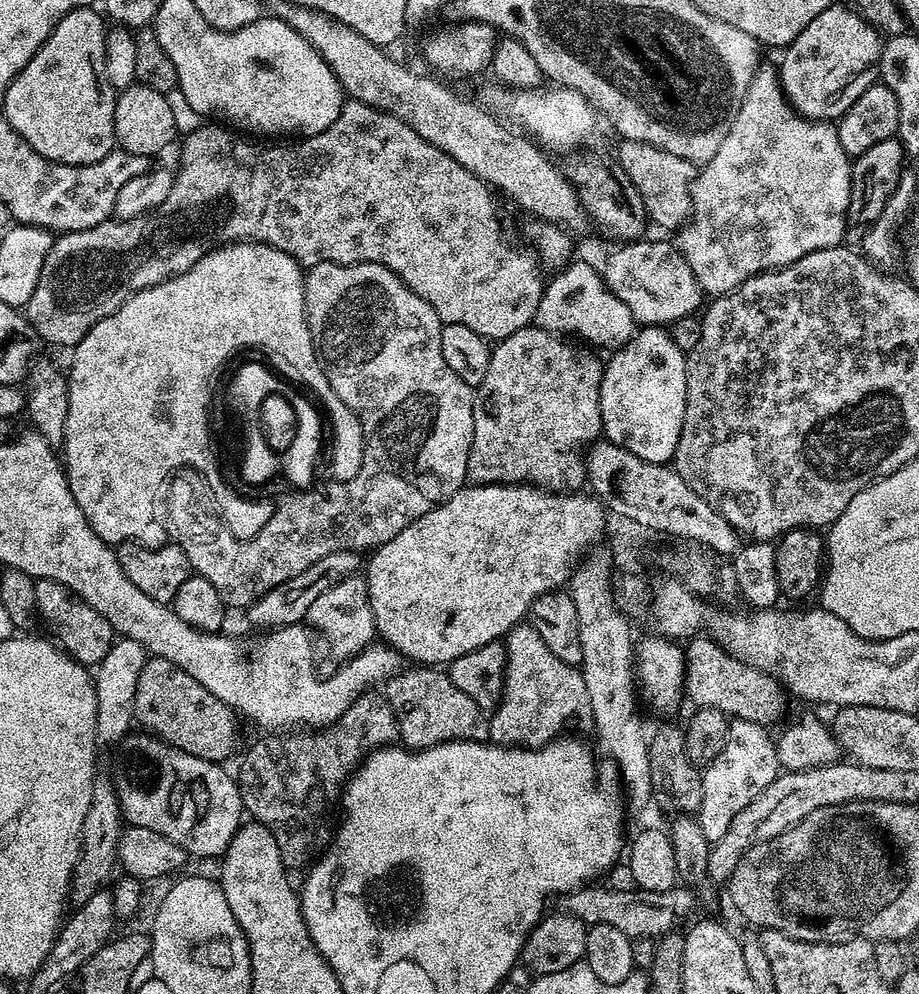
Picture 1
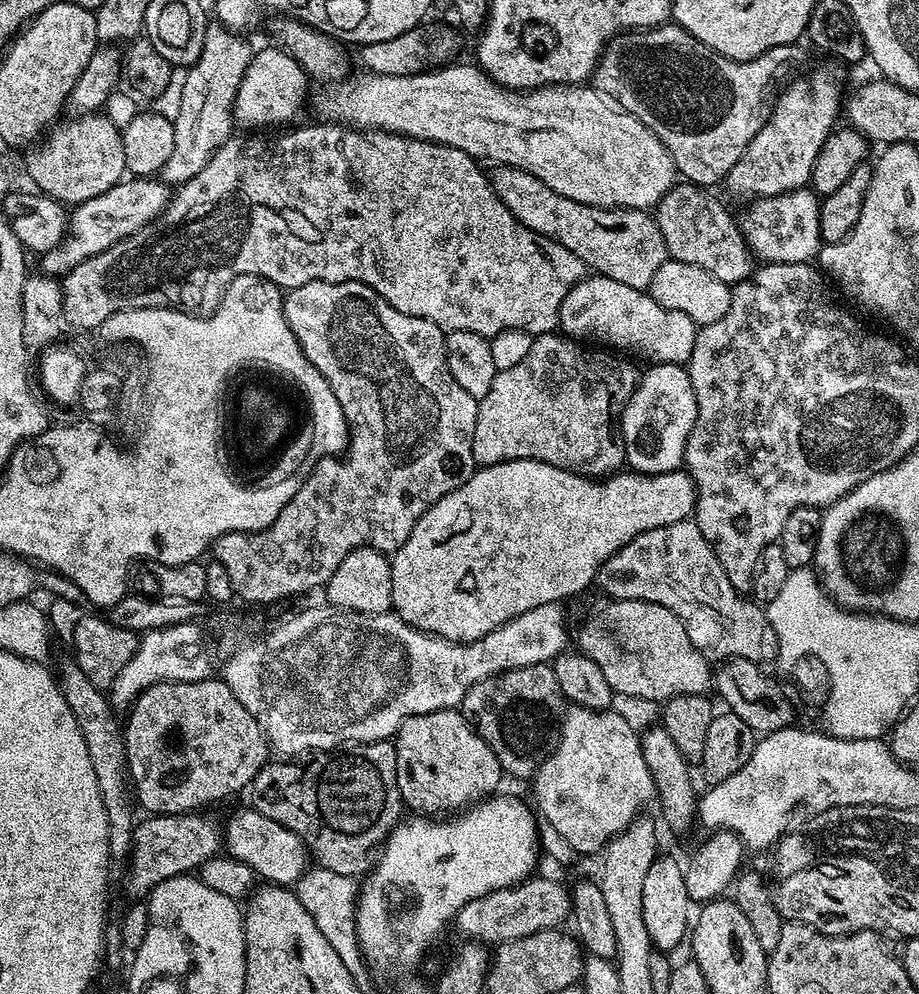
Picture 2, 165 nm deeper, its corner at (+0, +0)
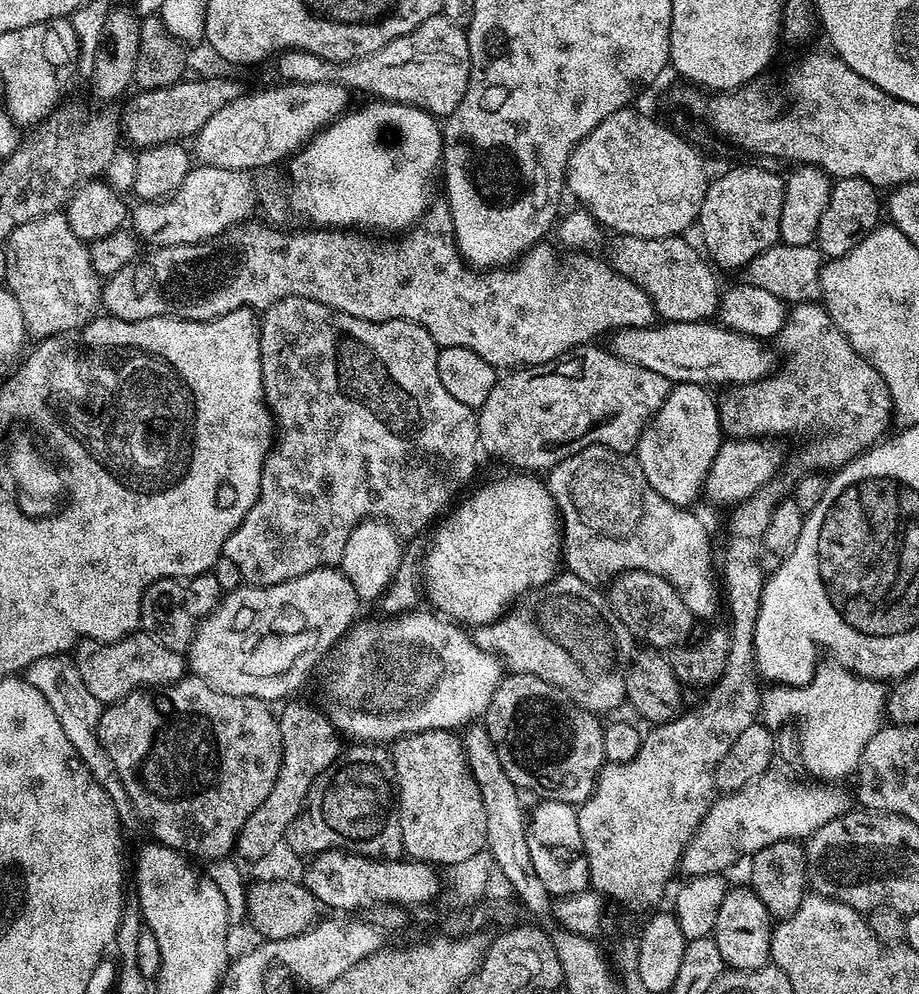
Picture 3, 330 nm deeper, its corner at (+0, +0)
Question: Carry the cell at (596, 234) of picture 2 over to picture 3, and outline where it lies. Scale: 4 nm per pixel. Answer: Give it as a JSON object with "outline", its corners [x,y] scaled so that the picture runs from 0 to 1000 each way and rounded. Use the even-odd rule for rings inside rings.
{"outline":[[[743,236],[721,237],[720,239],[699,239],[697,237],[675,237],[666,245],[666,259],[664,265],[666,271],[675,274],[686,284],[699,288],[703,296],[709,301],[714,310],[715,319],[730,324],[770,324],[780,317],[786,297],[785,287],[779,287],[780,275],[776,267],[764,257],[763,251],[744,242]]]}

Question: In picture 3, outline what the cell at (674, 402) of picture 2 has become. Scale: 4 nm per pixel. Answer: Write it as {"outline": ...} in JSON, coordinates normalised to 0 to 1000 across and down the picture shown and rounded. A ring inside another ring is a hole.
{"outline":[[[737,386],[696,435],[690,456],[707,489],[731,507],[753,509],[786,446],[783,411],[765,386]]]}

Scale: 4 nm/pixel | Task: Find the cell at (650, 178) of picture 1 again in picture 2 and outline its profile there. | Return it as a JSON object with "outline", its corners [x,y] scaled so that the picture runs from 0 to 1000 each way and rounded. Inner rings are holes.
{"outline":[[[732,184],[714,206],[712,220],[730,261],[760,268],[781,284],[800,288],[818,277],[820,259],[805,234],[802,218],[795,217],[770,193],[774,192],[760,185]]]}

